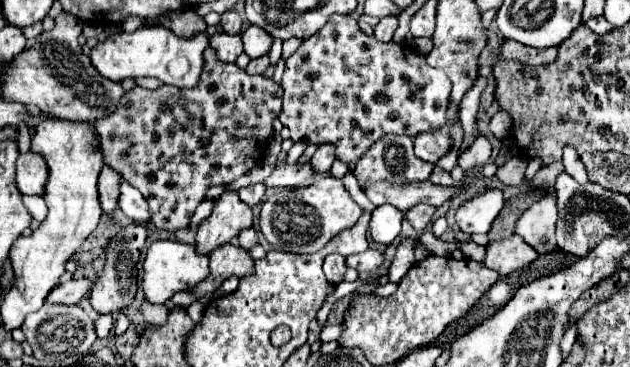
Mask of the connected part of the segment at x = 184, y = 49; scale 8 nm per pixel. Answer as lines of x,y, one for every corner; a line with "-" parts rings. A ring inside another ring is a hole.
142,26
132,34
118,32
108,36
96,48
92,48
92,64
96,70
114,82
122,78
138,78
152,76
162,84
170,84
176,88
194,88
200,82
200,74
204,68
204,48
208,46
208,32
198,32
190,38
176,36
170,28
164,26

